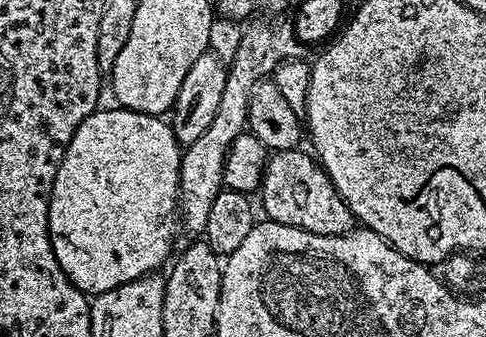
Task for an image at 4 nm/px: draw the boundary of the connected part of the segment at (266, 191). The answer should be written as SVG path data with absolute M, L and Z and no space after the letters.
M304 150L279 151L268 156L265 176L261 179L259 196L270 220L298 227L316 235L345 235L354 230L351 209L339 197L335 185L327 177L320 163Z

